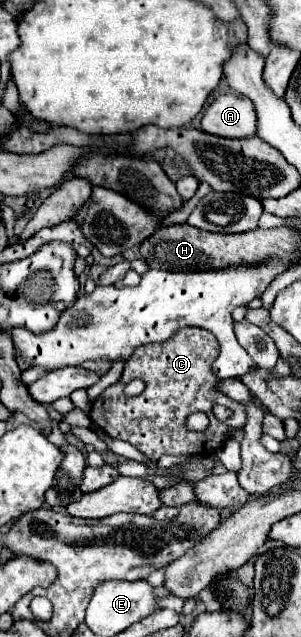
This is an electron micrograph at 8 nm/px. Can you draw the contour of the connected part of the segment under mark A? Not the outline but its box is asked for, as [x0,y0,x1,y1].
[201,95,257,139]

